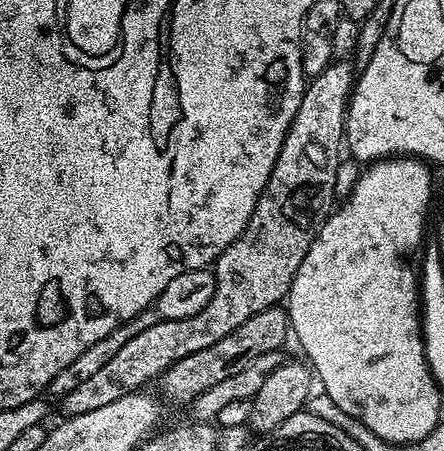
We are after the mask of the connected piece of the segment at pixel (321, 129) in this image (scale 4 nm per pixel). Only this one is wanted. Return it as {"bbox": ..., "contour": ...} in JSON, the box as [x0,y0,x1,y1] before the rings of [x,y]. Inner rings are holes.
{"bbox":[60,60,356,417],"contour":[[[335,60],[333,63],[330,63],[328,69],[324,69],[323,73],[313,76],[307,82],[305,92],[301,97],[300,107],[296,111],[296,117],[293,118],[293,123],[285,135],[284,145],[281,146],[280,153],[276,157],[276,165],[268,177],[266,187],[256,201],[256,209],[252,213],[244,233],[240,233],[240,237],[236,237],[236,241],[232,241],[232,245],[228,245],[228,249],[224,249],[222,256],[215,259],[212,264],[214,280],[216,281],[216,293],[212,293],[212,301],[208,301],[208,305],[204,305],[204,309],[200,309],[200,313],[196,313],[196,317],[184,317],[183,319],[159,318],[157,323],[148,325],[148,329],[140,329],[140,333],[136,333],[136,337],[132,337],[132,341],[126,342],[116,352],[116,357],[112,357],[112,361],[107,361],[94,376],[84,377],[84,381],[80,381],[80,385],[76,385],[76,389],[72,389],[68,394],[61,396],[60,403],[62,403],[63,411],[61,414],[63,416],[69,417],[79,415],[80,413],[92,413],[92,409],[100,409],[104,405],[112,405],[112,401],[120,401],[120,397],[131,395],[133,391],[143,390],[147,386],[145,383],[150,383],[153,379],[155,382],[169,367],[176,365],[176,361],[184,361],[184,357],[192,357],[192,353],[200,353],[200,349],[208,349],[208,345],[216,345],[216,341],[221,341],[223,337],[228,337],[228,333],[232,333],[232,329],[240,329],[240,325],[244,325],[244,321],[248,321],[248,317],[256,317],[256,313],[260,313],[264,309],[279,306],[289,296],[290,286],[296,277],[296,269],[300,269],[300,261],[304,261],[304,257],[308,257],[308,249],[312,245],[312,241],[318,236],[318,231],[324,225],[324,221],[336,207],[336,202],[334,203],[334,186],[338,183],[338,153],[344,145],[346,107],[355,82],[356,69],[349,60]]]}

